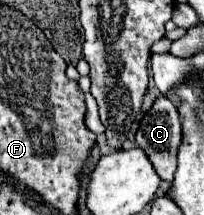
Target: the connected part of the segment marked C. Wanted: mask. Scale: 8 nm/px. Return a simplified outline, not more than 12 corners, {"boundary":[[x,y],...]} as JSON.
{"boundary":[[159,97],[139,123],[137,145],[173,183],[183,131],[177,107]]}

